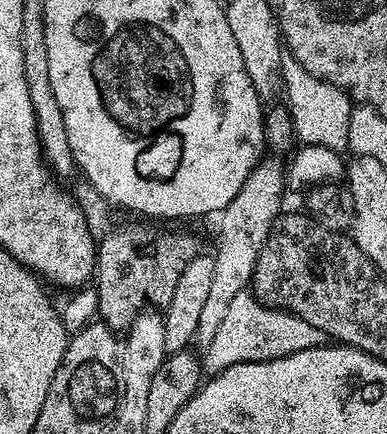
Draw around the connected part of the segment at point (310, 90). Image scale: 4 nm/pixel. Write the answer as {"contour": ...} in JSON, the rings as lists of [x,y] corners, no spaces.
{"contour":[[[289,54],[283,55],[281,66],[281,83],[284,85],[284,96],[286,92],[285,107],[288,109],[294,127],[294,139],[299,145],[311,148],[312,146],[324,146],[328,150],[339,154],[345,153],[349,149],[348,142],[348,122],[352,111],[352,101],[342,88],[334,88],[328,82],[316,78],[316,74],[308,74],[300,62]]]}

